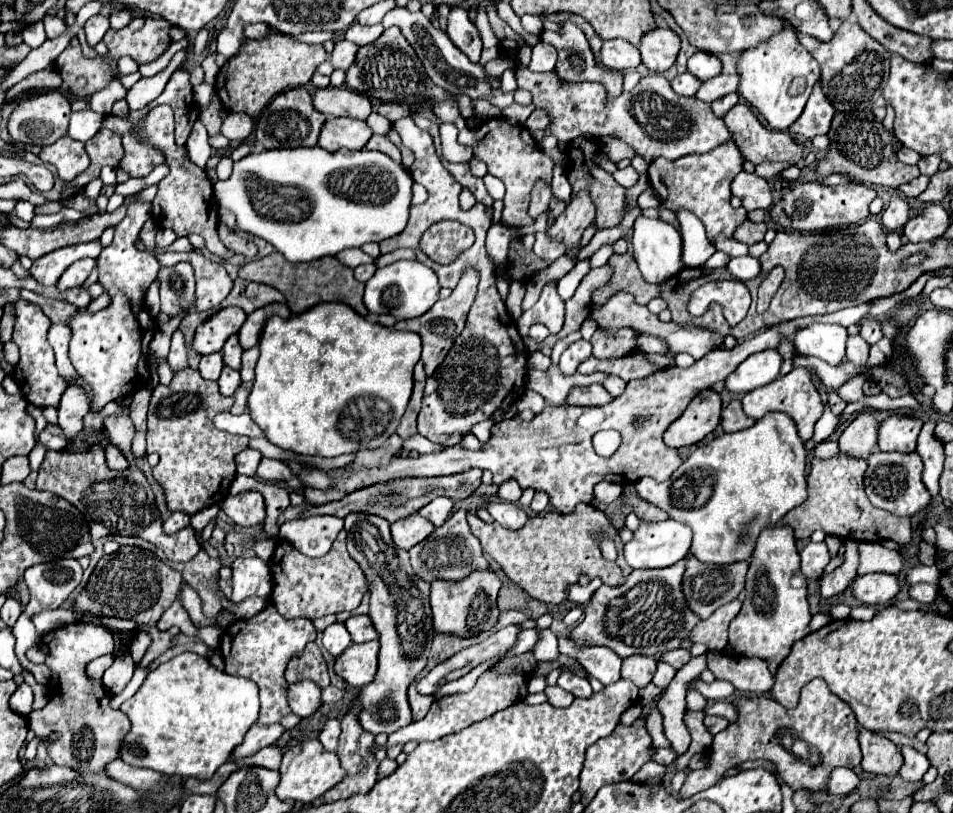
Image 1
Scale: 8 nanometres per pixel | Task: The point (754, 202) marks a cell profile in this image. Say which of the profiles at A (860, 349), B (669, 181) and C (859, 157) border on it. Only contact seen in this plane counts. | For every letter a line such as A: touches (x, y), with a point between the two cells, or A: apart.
A: apart
B: touches (731, 182)
C: apart

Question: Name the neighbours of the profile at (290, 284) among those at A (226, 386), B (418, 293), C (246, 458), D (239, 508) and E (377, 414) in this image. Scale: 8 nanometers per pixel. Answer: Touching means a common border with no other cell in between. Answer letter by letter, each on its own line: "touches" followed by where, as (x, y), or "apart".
A: apart
B: touches (363, 299)
C: apart
D: apart
E: touches (332, 301)

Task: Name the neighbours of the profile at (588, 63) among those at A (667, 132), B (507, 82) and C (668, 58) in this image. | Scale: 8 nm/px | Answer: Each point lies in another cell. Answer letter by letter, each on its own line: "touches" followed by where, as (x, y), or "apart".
A: touches (588, 81)
B: apart
C: apart

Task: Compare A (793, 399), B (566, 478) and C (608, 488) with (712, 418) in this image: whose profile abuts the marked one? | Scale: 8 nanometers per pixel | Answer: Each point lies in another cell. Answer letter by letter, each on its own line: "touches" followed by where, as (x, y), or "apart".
A: apart
B: touches (678, 418)
C: apart

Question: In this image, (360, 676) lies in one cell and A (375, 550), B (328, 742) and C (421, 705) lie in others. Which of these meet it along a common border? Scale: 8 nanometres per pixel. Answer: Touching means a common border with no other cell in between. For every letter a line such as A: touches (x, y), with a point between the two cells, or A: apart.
A: touches (377, 666)
B: apart
C: apart

